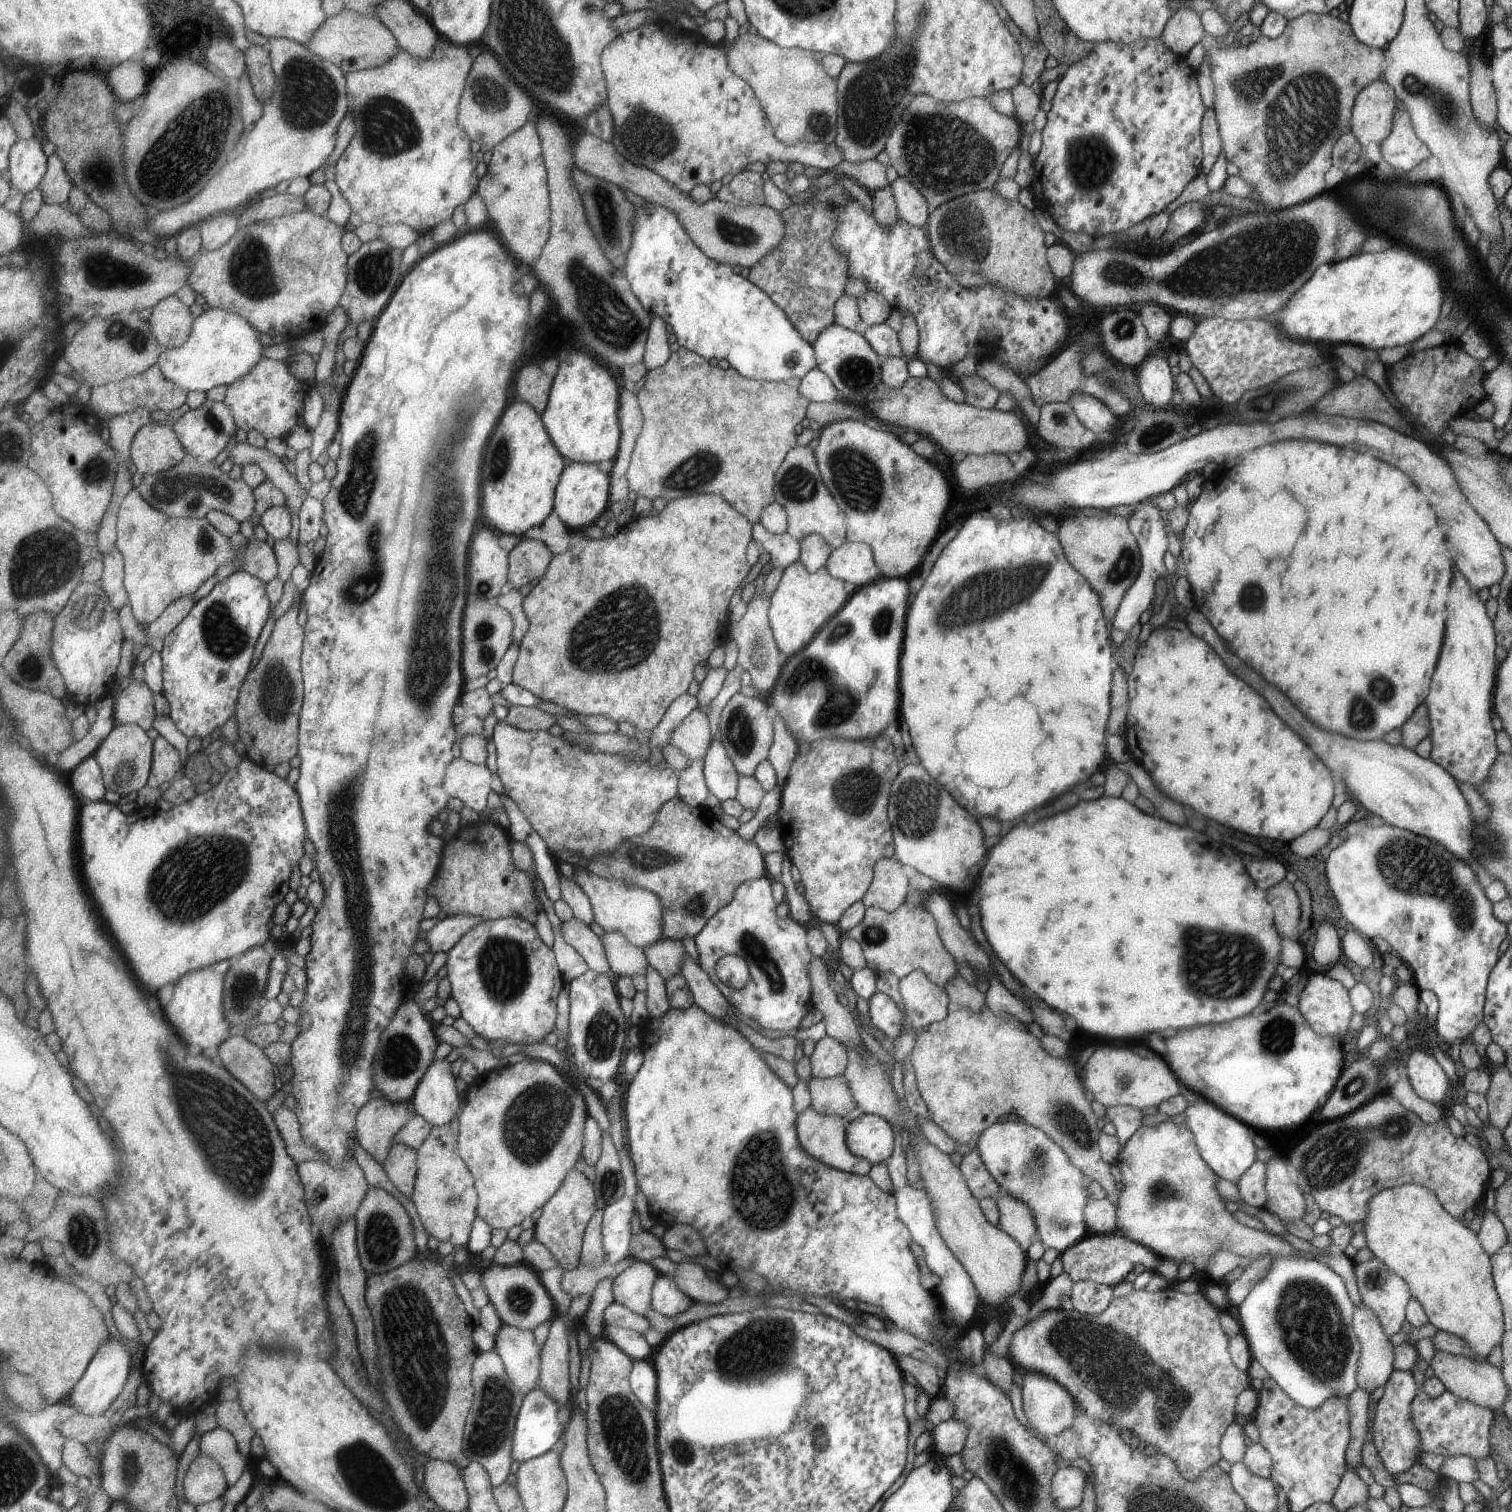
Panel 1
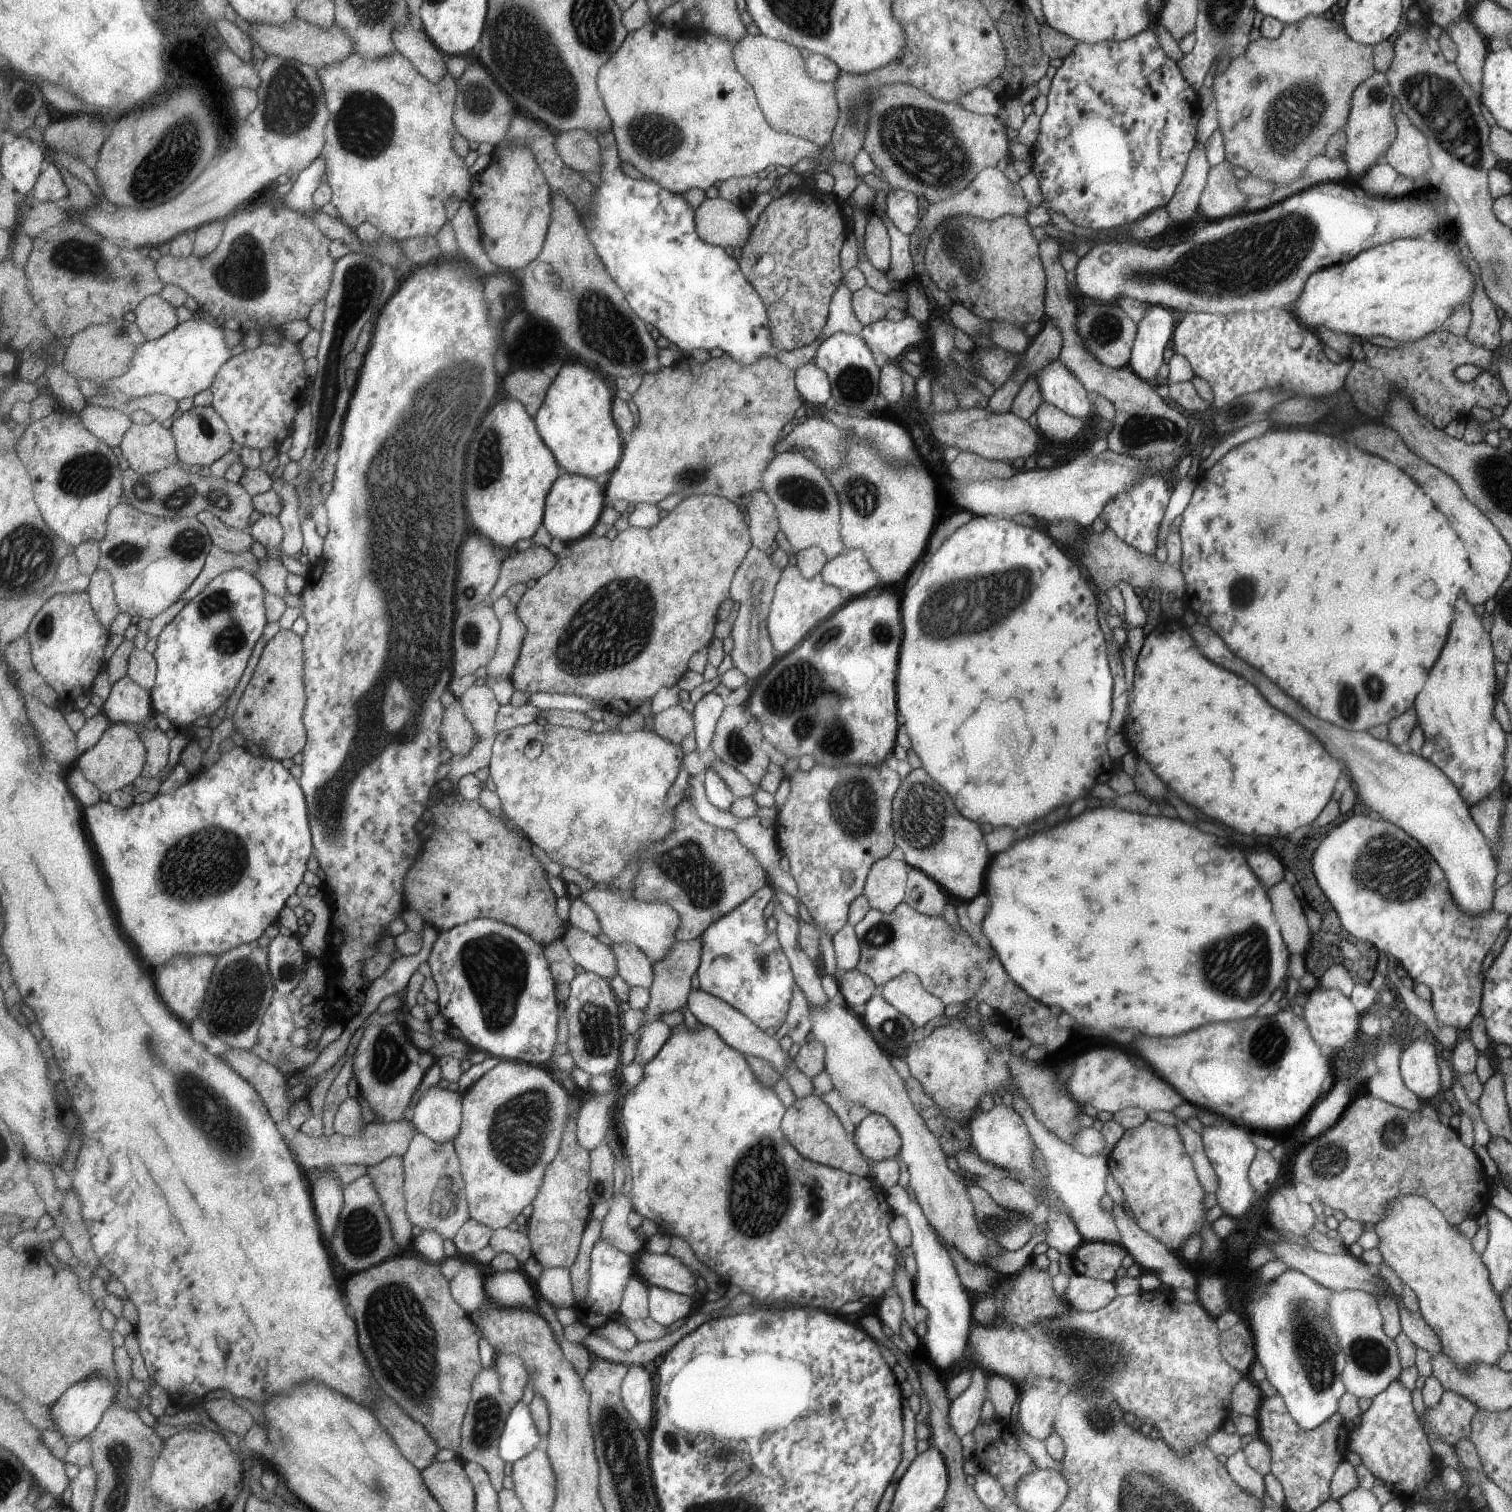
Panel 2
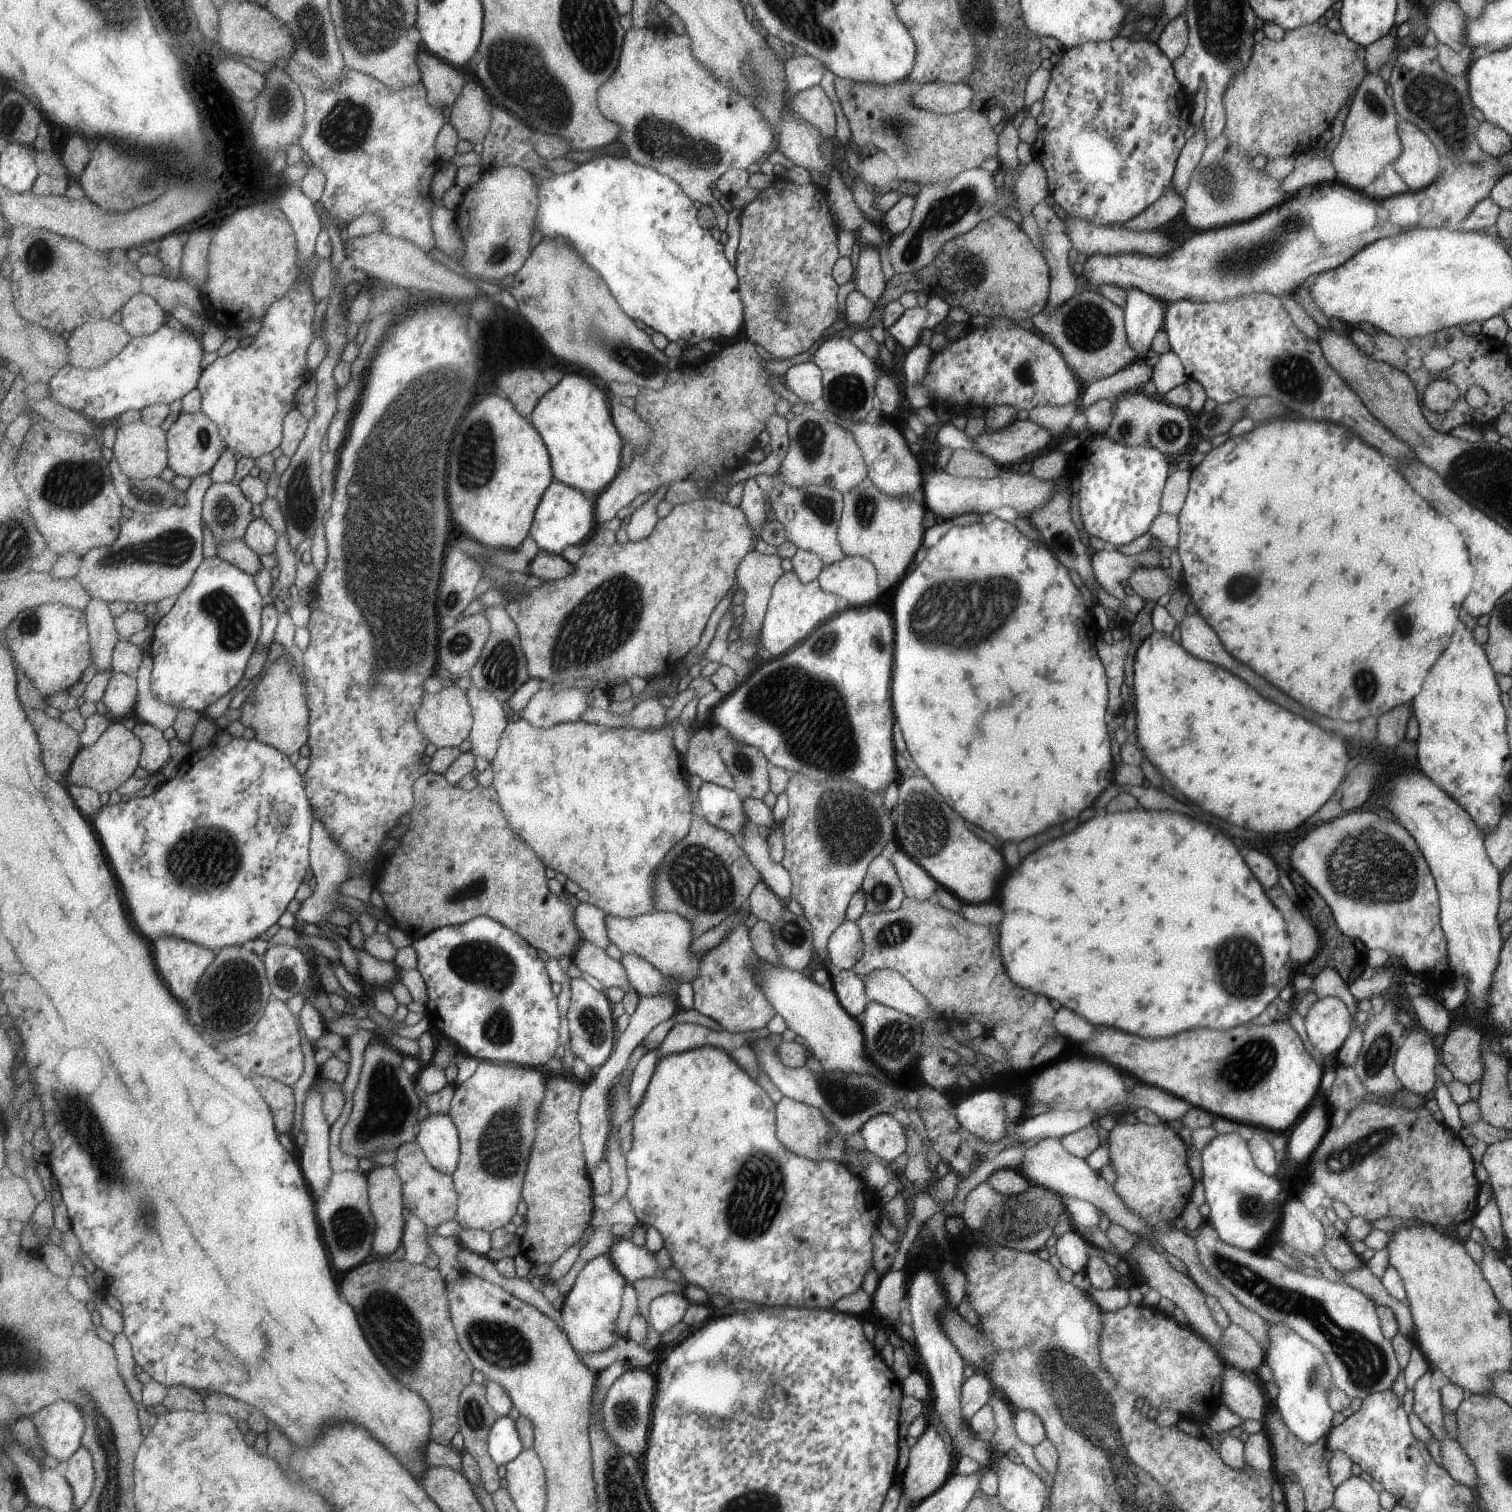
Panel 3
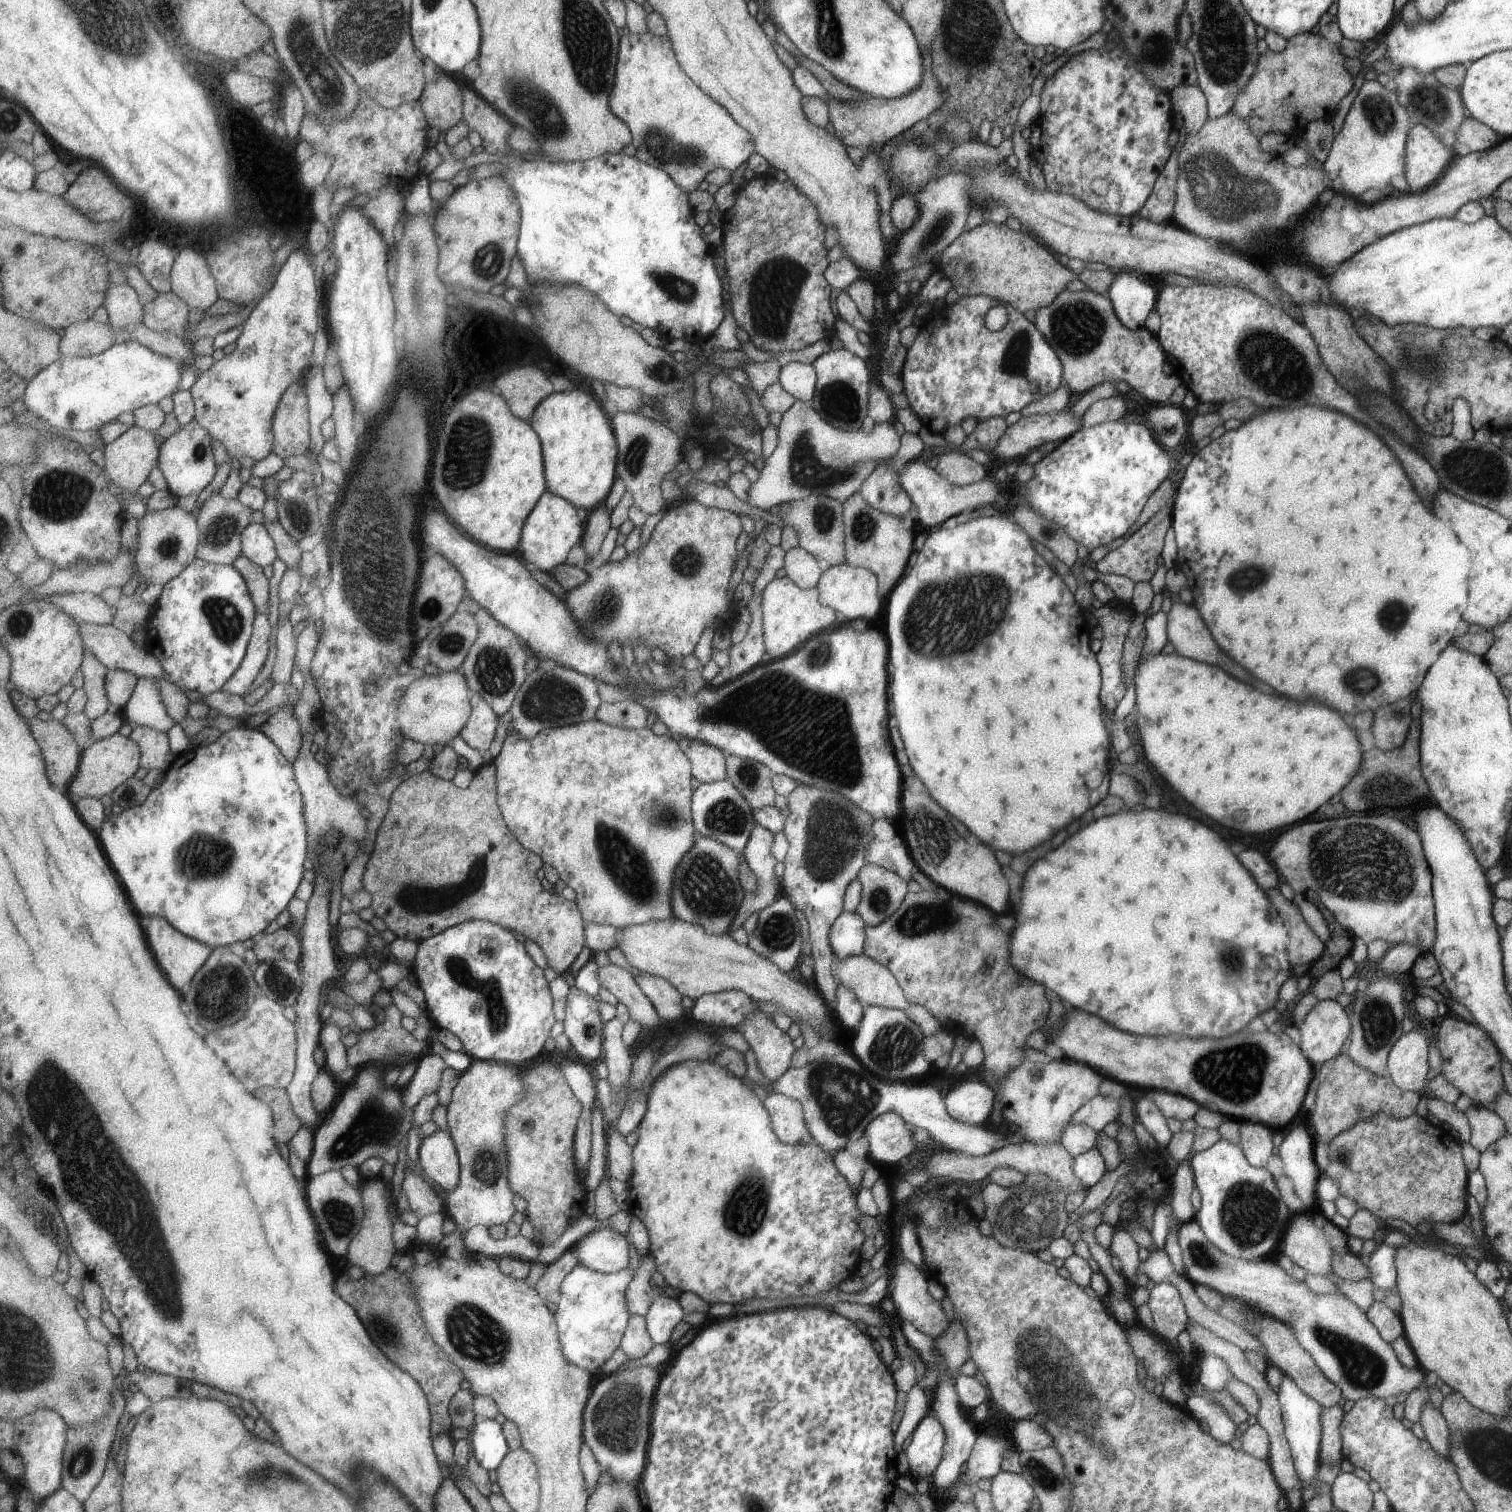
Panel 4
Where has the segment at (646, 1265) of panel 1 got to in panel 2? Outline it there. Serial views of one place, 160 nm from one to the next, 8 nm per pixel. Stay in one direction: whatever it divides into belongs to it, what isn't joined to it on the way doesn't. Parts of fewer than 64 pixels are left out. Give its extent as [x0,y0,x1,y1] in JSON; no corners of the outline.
[620,1272,650,1321]

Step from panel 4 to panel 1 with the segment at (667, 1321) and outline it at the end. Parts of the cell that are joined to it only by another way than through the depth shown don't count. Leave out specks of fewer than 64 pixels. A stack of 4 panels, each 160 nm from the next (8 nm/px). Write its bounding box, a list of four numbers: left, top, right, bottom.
[652,1274,694,1316]

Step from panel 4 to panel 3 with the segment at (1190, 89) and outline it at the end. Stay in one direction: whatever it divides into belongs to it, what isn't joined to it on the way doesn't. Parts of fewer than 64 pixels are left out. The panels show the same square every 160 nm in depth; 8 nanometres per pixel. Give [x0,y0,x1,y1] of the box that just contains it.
[1170,126,1206,196]

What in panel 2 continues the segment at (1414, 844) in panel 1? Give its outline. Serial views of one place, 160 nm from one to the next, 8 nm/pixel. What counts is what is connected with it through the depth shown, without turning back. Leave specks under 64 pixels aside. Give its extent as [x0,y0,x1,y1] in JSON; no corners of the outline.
[1311,813,1507,1028]

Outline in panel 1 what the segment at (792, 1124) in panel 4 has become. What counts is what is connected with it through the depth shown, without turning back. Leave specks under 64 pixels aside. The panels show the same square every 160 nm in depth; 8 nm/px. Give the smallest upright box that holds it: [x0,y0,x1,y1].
[796,1106,871,1175]

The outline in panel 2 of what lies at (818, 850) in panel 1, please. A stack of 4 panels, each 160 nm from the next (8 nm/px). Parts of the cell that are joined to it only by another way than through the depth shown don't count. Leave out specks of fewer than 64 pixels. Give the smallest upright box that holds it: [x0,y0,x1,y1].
[774,762,899,936]

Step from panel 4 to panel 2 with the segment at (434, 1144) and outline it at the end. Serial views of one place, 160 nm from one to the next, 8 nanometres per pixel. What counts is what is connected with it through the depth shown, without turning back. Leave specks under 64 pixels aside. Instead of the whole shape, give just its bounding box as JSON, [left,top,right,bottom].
[411,1085,464,1143]

